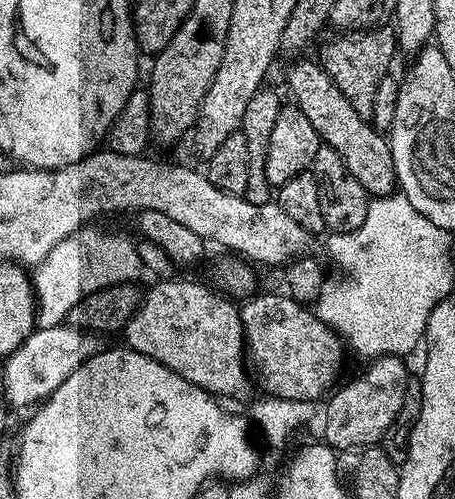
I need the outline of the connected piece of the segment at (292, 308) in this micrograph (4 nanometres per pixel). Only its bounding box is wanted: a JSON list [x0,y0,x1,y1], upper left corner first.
[239,292,346,403]

